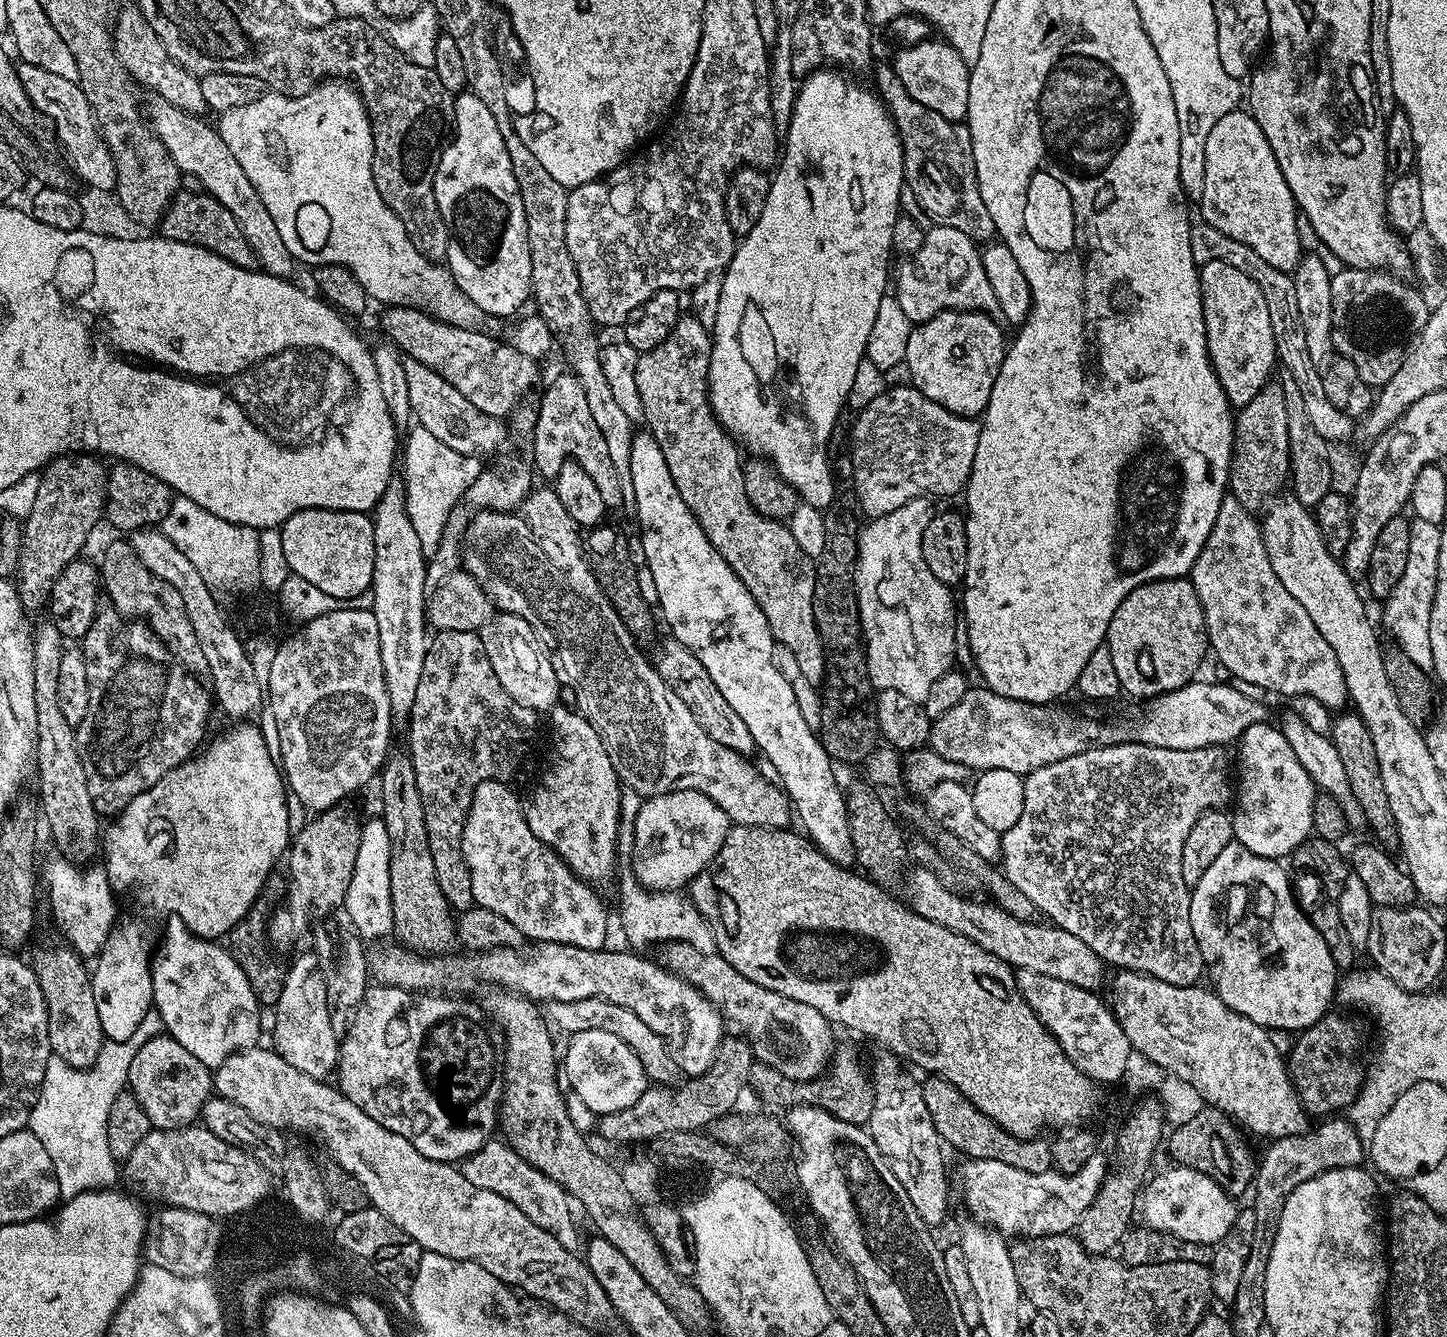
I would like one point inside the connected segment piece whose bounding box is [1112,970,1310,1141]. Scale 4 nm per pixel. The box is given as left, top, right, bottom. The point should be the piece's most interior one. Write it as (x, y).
(1234, 1065)

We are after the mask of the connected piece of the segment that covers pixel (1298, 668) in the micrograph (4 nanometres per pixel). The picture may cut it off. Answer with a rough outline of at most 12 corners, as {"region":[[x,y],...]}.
{"region":[[1231,494],[1190,579],[1213,657],[1268,694],[1349,703],[1334,650]]}

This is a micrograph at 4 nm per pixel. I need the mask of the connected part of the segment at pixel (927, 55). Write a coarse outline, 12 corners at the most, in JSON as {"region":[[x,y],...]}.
{"region":[[951,44],[899,49],[892,67],[915,101],[967,117],[971,69]]}

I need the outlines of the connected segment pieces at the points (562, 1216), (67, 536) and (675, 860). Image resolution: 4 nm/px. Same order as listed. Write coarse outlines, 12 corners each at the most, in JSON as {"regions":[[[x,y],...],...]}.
{"regions":[[[493,1138],[463,1177],[512,1202],[577,1253],[571,1199],[513,1148]],[[44,465],[22,520],[20,606],[45,611],[58,574],[105,519],[108,468]],[[698,790],[649,796],[630,844],[636,883],[683,889],[730,827]]]}

